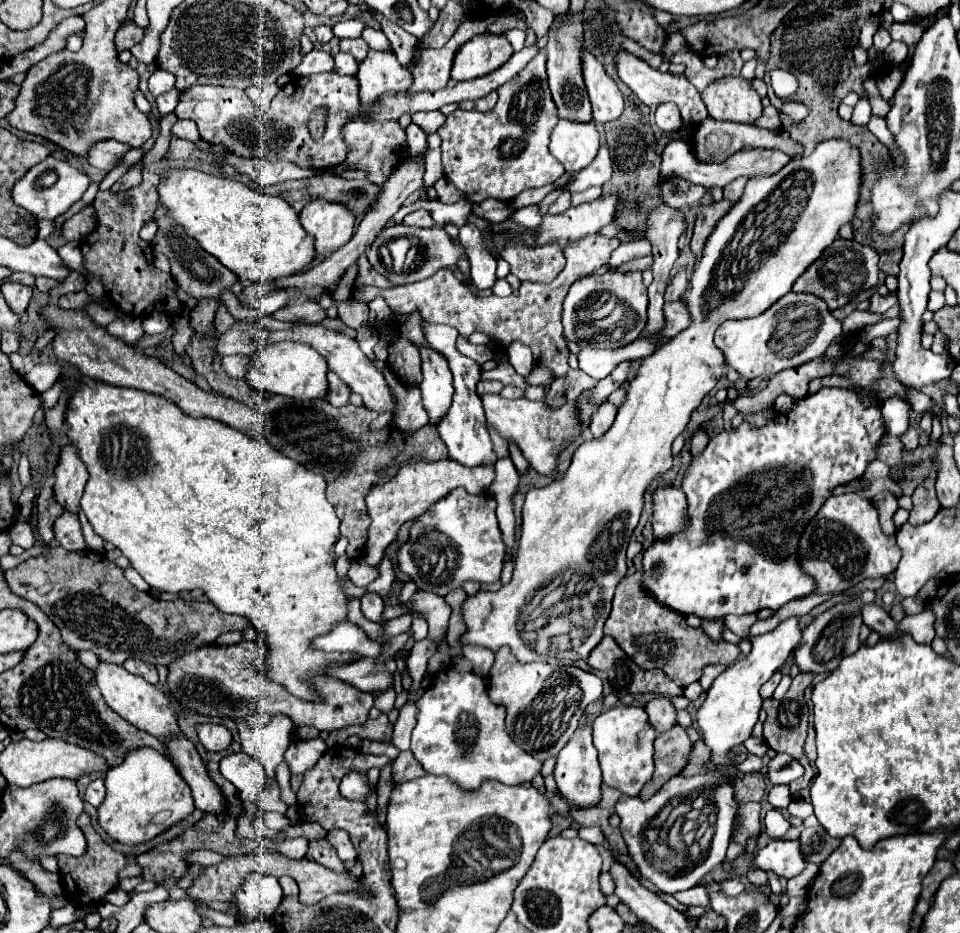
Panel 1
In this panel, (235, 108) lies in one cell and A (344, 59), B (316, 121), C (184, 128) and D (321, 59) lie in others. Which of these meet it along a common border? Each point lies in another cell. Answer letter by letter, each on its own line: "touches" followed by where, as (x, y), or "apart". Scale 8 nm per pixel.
A: touches (343, 74)
B: touches (325, 123)
C: touches (194, 123)
D: touches (313, 73)

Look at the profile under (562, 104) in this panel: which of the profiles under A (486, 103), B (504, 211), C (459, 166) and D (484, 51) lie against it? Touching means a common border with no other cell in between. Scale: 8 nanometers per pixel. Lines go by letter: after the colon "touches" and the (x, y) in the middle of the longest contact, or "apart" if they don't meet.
A: apart
B: apart
C: touches (548, 85)
D: apart

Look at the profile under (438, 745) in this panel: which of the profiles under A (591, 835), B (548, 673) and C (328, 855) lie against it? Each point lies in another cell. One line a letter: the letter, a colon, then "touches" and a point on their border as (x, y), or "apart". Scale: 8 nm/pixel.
A: apart
B: touches (504, 724)
C: apart

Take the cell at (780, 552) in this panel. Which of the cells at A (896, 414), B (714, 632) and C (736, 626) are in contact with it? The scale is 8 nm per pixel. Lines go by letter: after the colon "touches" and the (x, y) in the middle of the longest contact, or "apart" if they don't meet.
A: touches (882, 418)
B: touches (712, 619)
C: touches (738, 614)

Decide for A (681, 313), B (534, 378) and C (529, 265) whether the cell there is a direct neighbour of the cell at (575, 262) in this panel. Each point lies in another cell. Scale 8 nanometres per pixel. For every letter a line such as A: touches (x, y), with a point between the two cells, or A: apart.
A: apart
B: touches (545, 369)
C: touches (554, 278)

